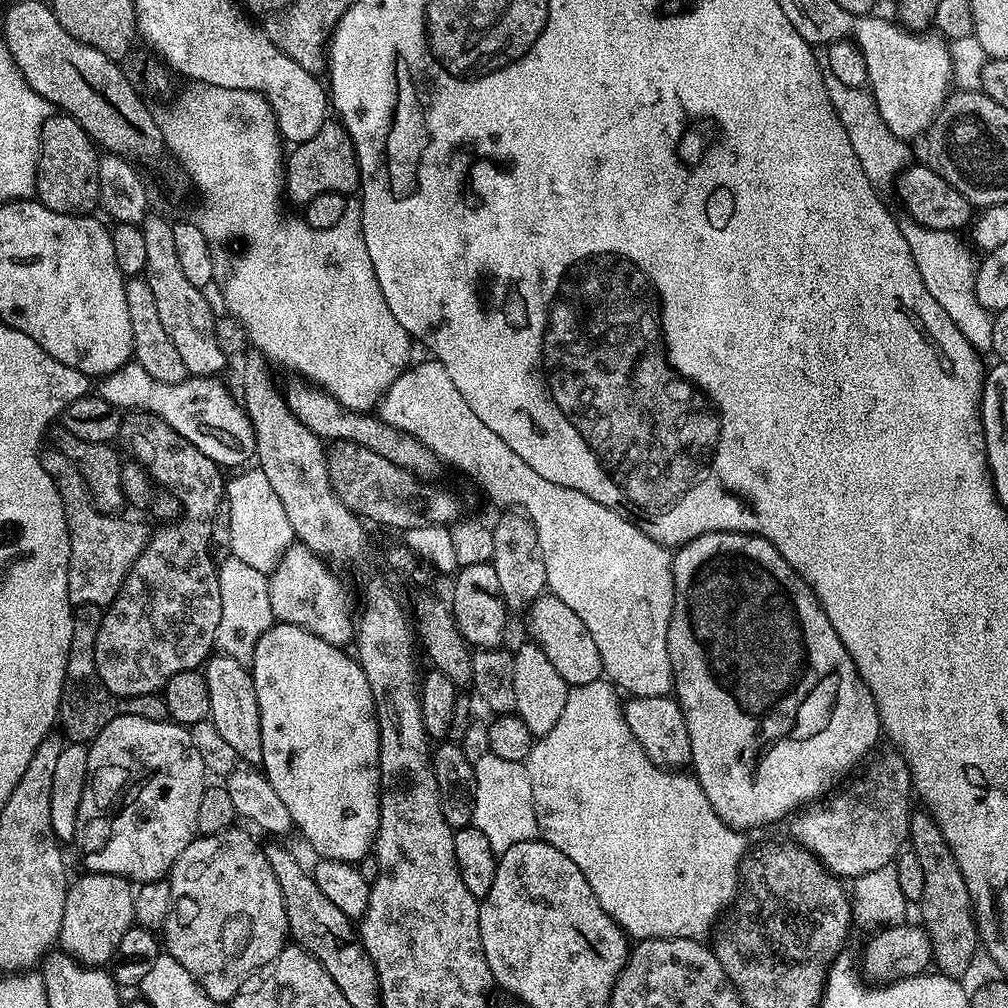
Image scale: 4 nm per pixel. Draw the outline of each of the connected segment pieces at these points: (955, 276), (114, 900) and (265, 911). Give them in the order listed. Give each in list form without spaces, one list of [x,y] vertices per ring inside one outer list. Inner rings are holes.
[[[907,218],[901,219],[899,226],[906,238],[906,246],[910,246],[910,254],[918,266],[918,274],[922,274],[926,290],[930,290],[930,298],[934,298],[934,302],[938,302],[938,306],[946,310],[950,322],[954,322],[954,326],[962,330],[966,342],[970,342],[978,350],[991,349],[994,338],[992,325],[994,316],[982,306],[981,302],[978,302],[975,296],[978,260],[968,253],[969,245],[967,243],[964,245],[956,232],[930,230]]]
[[[89,871],[83,875],[69,883],[58,944],[77,964],[104,966],[118,950],[122,934],[134,927],[134,888],[122,876]]]
[[[240,826],[213,836],[194,838],[172,868],[170,883],[172,909],[162,929],[162,944],[167,955],[182,962],[210,998],[231,1002],[244,991],[259,968],[267,969],[278,958],[290,940],[282,886],[278,886],[278,878],[274,878],[274,870],[270,870],[264,848],[256,845],[255,838],[243,832]]]

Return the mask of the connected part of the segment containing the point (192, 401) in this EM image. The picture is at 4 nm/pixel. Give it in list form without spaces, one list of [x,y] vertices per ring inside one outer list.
[[[129,362],[99,381],[98,395],[121,410],[160,416],[171,428],[178,430],[186,442],[198,446],[198,450],[219,464],[221,469],[236,470],[255,457],[256,435],[241,401],[228,393],[222,381],[215,376],[189,375],[187,380],[177,384],[163,384],[150,378],[140,364]]]

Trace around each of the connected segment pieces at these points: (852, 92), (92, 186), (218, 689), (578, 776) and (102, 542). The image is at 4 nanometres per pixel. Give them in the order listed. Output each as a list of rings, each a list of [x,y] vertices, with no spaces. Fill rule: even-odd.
[[[825,71],[824,81],[826,90],[830,94],[830,102],[850,137],[850,146],[854,146],[854,154],[858,154],[858,162],[862,162],[862,170],[866,170],[866,178],[875,184],[877,189],[895,185],[896,177],[913,163],[914,157],[910,149],[909,141],[899,140],[882,122],[878,114],[878,106],[874,102],[871,91],[867,87],[854,88],[845,86],[834,78],[834,74]]]
[[[54,114],[42,126],[40,157],[36,171],[36,196],[41,204],[58,214],[87,216],[97,211],[100,202],[97,145],[82,130],[73,116]]]
[[[213,654],[203,665],[202,673],[210,694],[209,717],[218,734],[222,734],[222,739],[245,765],[262,765],[262,722],[251,671],[239,660]]]
[[[607,679],[577,684],[569,691],[566,706],[562,709],[562,715],[558,717],[558,723],[555,724],[554,730],[550,730],[550,734],[539,737],[533,743],[526,767],[534,794],[534,814],[539,835],[550,846],[562,850],[562,854],[566,854],[566,858],[570,858],[570,862],[574,862],[574,866],[582,870],[586,882],[590,882],[590,890],[594,890],[594,898],[598,898],[602,910],[610,914],[612,921],[623,930],[625,936],[636,942],[663,936],[687,940],[704,938],[704,935],[715,926],[716,919],[720,915],[721,919],[726,910],[731,909],[740,887],[740,866],[750,848],[750,844],[744,841],[745,833],[739,828],[730,827],[718,818],[718,814],[714,814],[714,806],[710,806],[710,798],[706,798],[695,775],[684,770],[662,768],[644,753],[630,726],[626,726],[621,693]]]
[[[48,446],[41,451],[40,461],[50,474],[54,486],[58,486],[58,494],[62,498],[62,506],[68,519],[70,534],[70,566],[68,567],[68,593],[72,605],[99,604],[107,606],[120,592],[129,570],[142,554],[148,544],[150,528],[144,524],[135,524],[132,520],[120,520],[119,515],[105,516],[94,506],[90,490],[86,486],[86,478],[78,470],[78,466],[66,454],[62,454],[55,446]]]

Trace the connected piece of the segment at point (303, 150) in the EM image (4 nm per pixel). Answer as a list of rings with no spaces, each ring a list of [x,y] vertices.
[[[325,122],[310,138],[310,142],[295,145],[292,153],[288,152],[284,171],[284,193],[287,203],[303,206],[310,202],[310,198],[318,198],[318,194],[327,192],[355,193],[360,186],[360,167],[356,161],[356,151],[352,139],[343,123]]]

